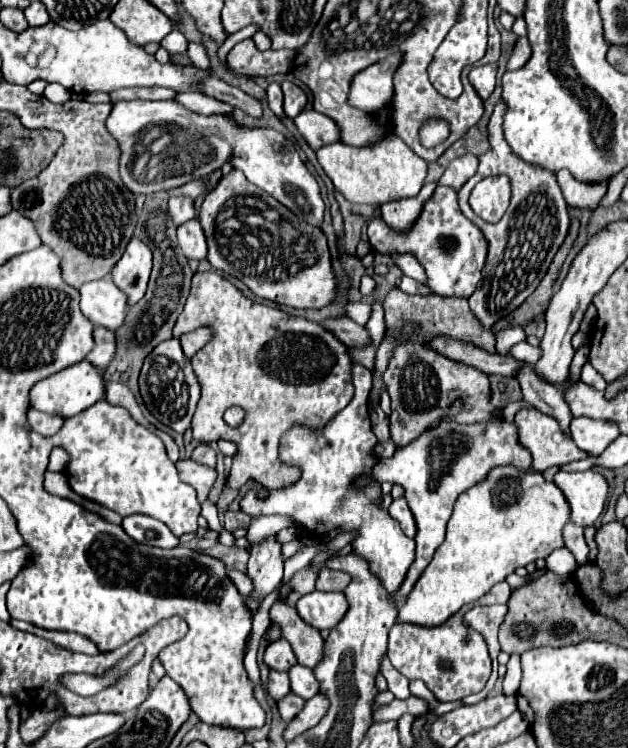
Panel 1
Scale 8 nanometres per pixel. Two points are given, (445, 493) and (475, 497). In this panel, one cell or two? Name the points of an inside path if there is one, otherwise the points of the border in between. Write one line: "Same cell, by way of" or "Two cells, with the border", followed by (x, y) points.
Two cells, with the border (446, 533), (446, 526), (451, 518), (457, 499), (467, 489), (486, 480), (489, 473), (500, 466)

